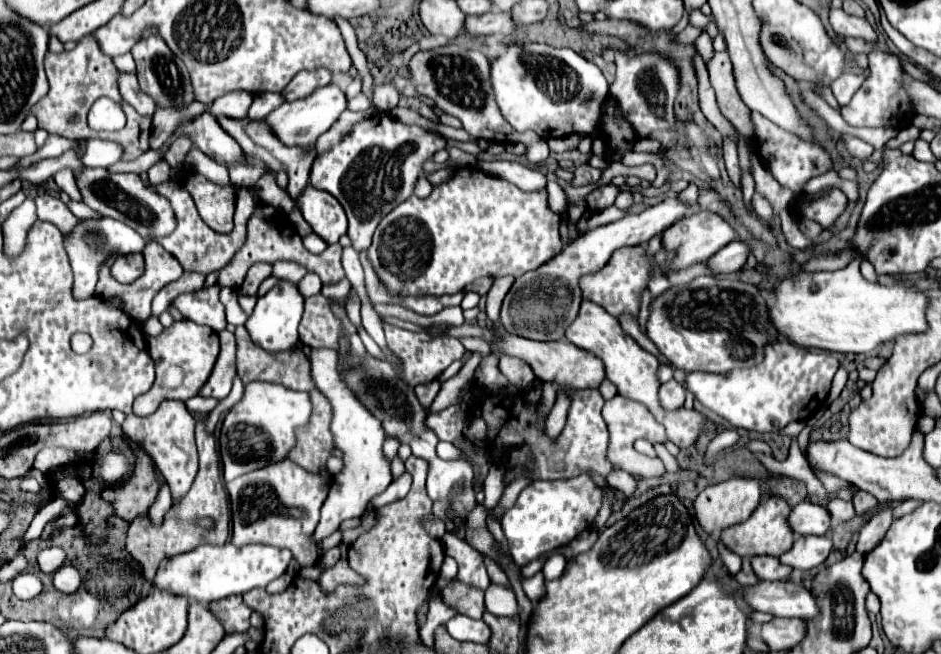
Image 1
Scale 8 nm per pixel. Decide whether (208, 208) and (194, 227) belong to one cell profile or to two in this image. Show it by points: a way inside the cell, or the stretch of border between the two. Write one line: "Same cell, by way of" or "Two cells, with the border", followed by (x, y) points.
Two cells, with the border (182, 181), (185, 189), (194, 199), (200, 218), (208, 225), (208, 228), (217, 231), (217, 233), (228, 233), (233, 230), (237, 194), (241, 187)

